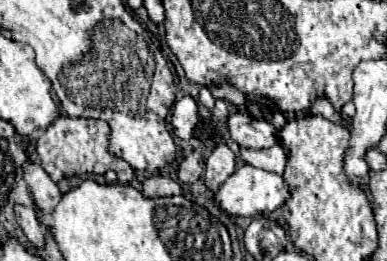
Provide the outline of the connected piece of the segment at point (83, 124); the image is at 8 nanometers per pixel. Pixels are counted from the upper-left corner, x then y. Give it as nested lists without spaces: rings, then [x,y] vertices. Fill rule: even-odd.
[[[60,115],[38,139],[38,161],[44,167],[44,171],[52,177],[52,181],[60,181],[66,175],[104,175],[108,169],[112,169],[116,171],[120,183],[130,183],[134,171],[124,159],[108,153],[108,135],[110,127],[102,119],[80,119]]]

